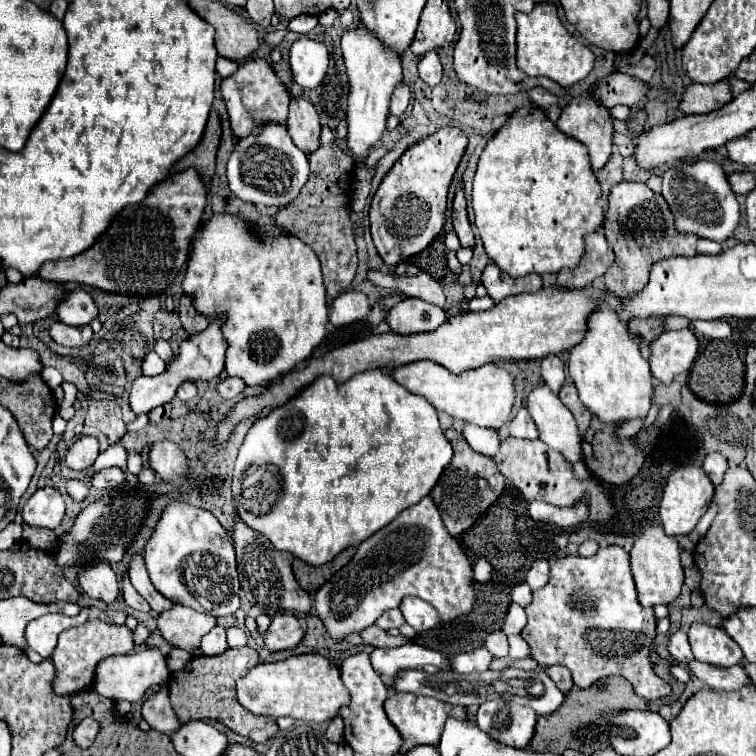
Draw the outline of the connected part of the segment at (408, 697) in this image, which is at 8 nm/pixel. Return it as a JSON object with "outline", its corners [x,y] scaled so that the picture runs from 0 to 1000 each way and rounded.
{"outline":[[[522,915],[520,921],[515,921],[509,926],[509,942],[515,955],[525,963],[525,968],[533,976],[533,984],[528,989],[528,995],[541,995],[549,987],[557,984],[567,984],[567,987],[578,987],[583,968],[586,968],[586,958],[591,952],[591,947],[599,950],[618,950],[615,939],[610,934],[599,934],[599,931],[586,931],[575,923],[560,923],[560,921],[549,921],[541,915]]]}

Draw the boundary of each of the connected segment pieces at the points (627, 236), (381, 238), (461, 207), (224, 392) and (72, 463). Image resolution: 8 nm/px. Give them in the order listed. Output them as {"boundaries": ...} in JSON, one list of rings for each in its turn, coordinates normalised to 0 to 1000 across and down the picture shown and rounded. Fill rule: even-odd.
{"boundaries":[[[[819,241],[808,249],[806,275],[800,283],[800,315],[813,333],[813,347],[800,362],[800,376],[816,394],[832,394],[851,384],[858,373],[861,352],[888,339],[922,339],[922,312],[896,310],[890,299],[890,283],[874,257],[858,251],[856,243]]],[[[583,169],[541,193],[504,238],[488,278],[491,312],[512,352],[562,331],[589,299],[591,257],[620,185],[607,169]]],[[[607,243],[607,251],[602,257],[602,265],[599,265],[599,302],[602,302],[602,307],[610,317],[610,325],[626,331],[628,328],[628,312],[626,312],[626,304],[623,304],[623,296],[620,296],[620,288],[618,288],[615,259],[612,259],[612,251],[610,251],[610,243]]],[[[298,500],[295,505],[290,505],[287,519],[292,521],[295,529],[308,529],[308,526],[313,526],[316,521],[321,521],[324,511],[327,511],[327,508],[324,508],[319,500]]],[[[123,577],[104,579],[97,590],[91,590],[86,603],[86,616],[94,622],[115,622],[123,616],[131,603],[131,585]]]]}

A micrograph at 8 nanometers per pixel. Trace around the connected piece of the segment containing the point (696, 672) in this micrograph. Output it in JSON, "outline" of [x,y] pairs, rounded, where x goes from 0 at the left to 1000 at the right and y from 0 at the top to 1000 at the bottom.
{"outline":[[[914,873],[911,876],[911,889],[943,913],[978,913],[991,902],[988,889],[980,881],[954,884],[954,881],[930,878],[925,873]]]}

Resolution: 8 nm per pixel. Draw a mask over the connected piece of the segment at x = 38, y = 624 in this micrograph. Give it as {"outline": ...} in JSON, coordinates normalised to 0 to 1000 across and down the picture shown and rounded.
{"outline":[[[118,802],[107,804],[107,810],[97,817],[83,815],[83,812],[60,812],[49,820],[44,820],[41,825],[36,825],[33,833],[33,849],[38,854],[38,860],[52,862],[57,870],[65,870],[75,854],[75,841],[83,833],[91,833],[97,828],[104,828],[110,823],[118,820]]]}

